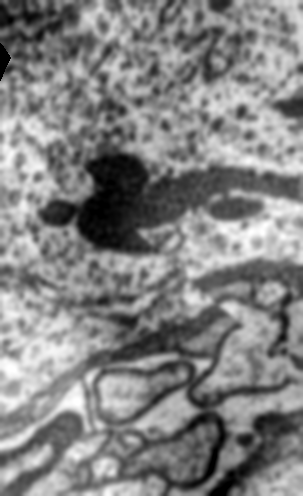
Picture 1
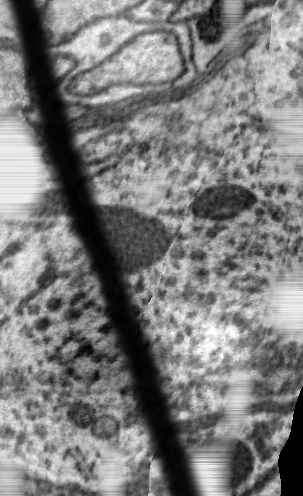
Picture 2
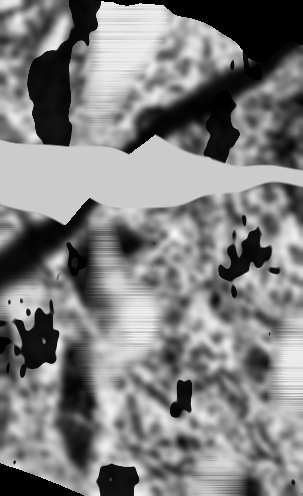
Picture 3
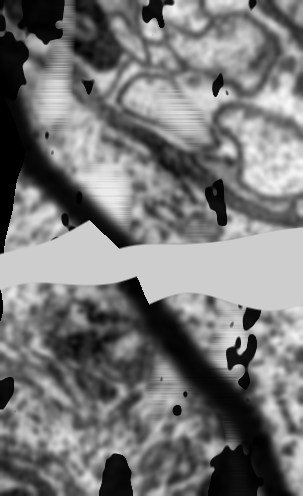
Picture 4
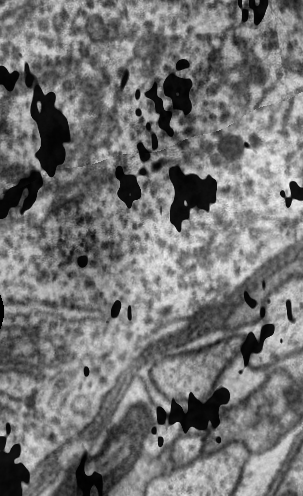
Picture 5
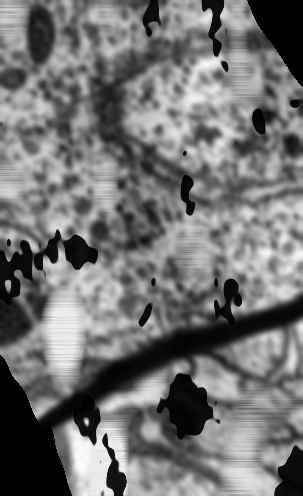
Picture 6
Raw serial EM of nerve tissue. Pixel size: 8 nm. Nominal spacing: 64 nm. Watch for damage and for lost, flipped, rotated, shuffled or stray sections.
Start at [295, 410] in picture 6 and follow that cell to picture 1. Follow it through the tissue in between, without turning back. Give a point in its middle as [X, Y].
[103, 466]

